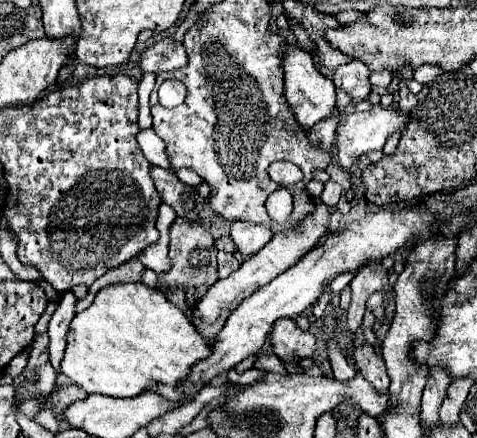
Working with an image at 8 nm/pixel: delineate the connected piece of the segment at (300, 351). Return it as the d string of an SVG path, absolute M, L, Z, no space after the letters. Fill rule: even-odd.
M292 318L276 320L270 342L274 354L280 356L280 360L286 364L296 362L296 358L310 358L316 350L316 338L308 330L298 328Z

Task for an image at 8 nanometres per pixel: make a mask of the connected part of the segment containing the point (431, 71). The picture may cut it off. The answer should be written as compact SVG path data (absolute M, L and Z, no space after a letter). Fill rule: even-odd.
M424 64L422 68L416 68L416 70L414 70L414 80L418 80L420 84L426 84L426 82L434 80L434 78L440 76L440 74L442 74L442 68L434 68L434 66Z

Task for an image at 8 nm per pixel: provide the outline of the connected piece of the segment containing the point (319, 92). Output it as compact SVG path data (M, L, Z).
M288 44L288 52L284 58L284 74L286 74L286 100L294 108L294 114L298 122L306 128L306 122L318 122L330 116L330 112L336 106L336 94L334 94L334 84L330 78L322 76L318 68L312 62L312 56L298 48Z

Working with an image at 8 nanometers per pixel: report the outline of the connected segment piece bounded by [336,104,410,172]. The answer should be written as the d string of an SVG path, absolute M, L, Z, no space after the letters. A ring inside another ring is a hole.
M372 106L368 112L354 112L354 114L340 114L340 124L338 124L338 162L340 166L350 172L350 166L354 158L358 158L364 152L372 150L382 150L386 144L386 138L392 134L402 134L402 128L406 128L406 120L410 120L410 112L404 112L400 108L392 106Z

